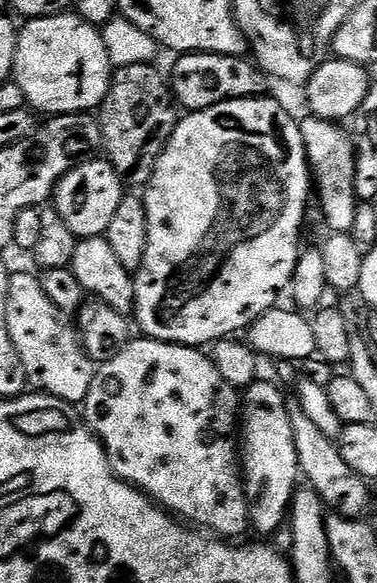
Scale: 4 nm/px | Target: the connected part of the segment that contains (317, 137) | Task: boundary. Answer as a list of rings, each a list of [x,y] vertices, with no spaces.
[[[306,117],[300,123],[303,143],[306,146],[307,163],[311,167],[317,198],[332,233],[350,233],[356,220],[357,199],[355,197],[356,156],[354,139],[338,123],[320,118]]]

